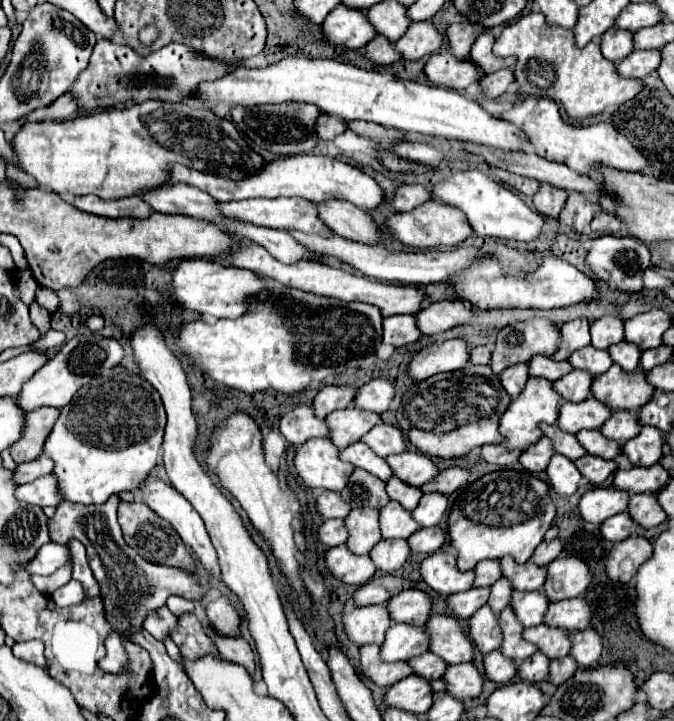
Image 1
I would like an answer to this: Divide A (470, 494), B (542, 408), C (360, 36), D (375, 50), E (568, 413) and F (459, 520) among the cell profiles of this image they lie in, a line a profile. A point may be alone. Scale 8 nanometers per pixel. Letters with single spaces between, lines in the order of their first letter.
A F
B
C
D
E

